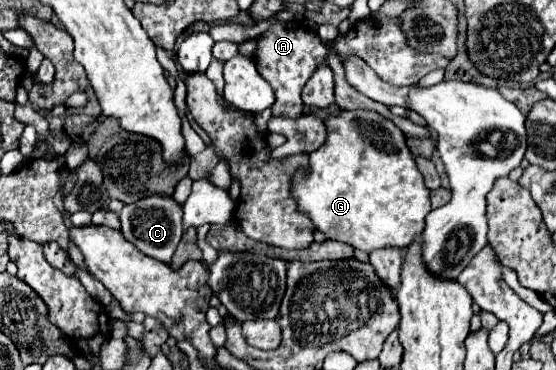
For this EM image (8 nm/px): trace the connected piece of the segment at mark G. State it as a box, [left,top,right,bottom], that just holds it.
[293,111,431,253]

